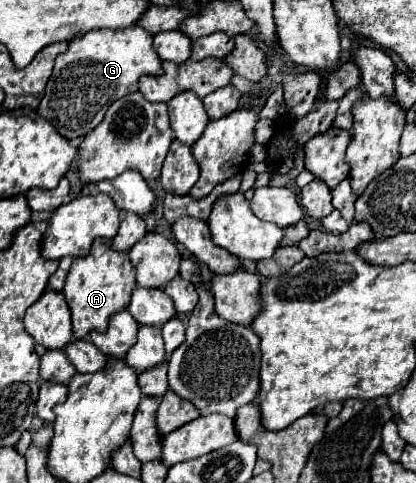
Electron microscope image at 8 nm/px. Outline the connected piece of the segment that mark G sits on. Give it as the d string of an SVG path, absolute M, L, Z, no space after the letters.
M138 26L122 32L92 30L82 38L70 40L68 50L56 58L52 78L46 84L44 98L38 106L38 114L68 140L86 136L102 122L114 100L138 90L138 80L142 76L162 76L162 60L182 64L190 60L190 56L192 40L178 30L160 32L154 36L154 46L152 36Z

